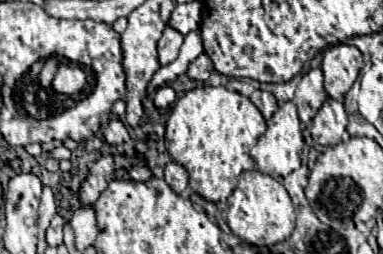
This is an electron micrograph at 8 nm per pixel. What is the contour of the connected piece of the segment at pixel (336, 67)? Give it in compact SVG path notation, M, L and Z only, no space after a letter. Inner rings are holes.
M348 44L330 46L322 58L324 88L328 96L342 98L358 78L362 66L364 66L364 58L356 46L348 46Z

